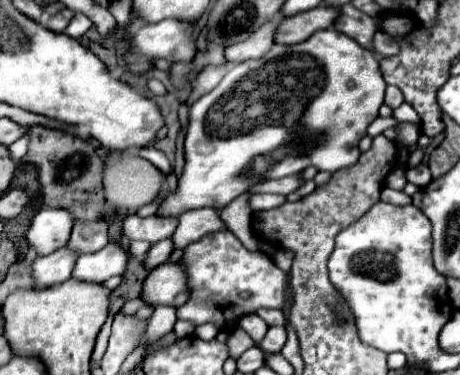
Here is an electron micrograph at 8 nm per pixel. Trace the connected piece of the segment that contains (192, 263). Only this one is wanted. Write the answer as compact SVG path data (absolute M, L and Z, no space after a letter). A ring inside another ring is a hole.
M227 229L209 233L199 241L185 247L179 263L183 263L189 285L189 301L177 309L177 319L189 321L195 327L213 323L217 329L225 329L229 333L227 347L229 357L239 359L249 347L253 347L253 339L241 329L239 321L245 315L257 313L257 309L283 309L285 307L285 291L289 289L287 273L281 271L271 257L257 251L247 251L241 241ZM249 291L249 299L241 299L239 293Z

